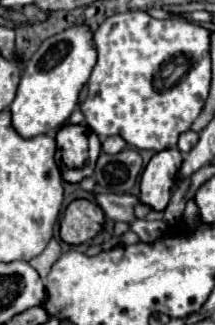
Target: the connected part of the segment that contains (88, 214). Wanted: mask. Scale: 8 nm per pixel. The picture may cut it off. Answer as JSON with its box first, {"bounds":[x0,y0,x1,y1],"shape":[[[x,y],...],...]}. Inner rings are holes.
{"bounds":[61,199,105,245],"shape":[[[87,199],[73,201],[61,219],[61,239],[69,245],[81,245],[95,237],[105,225],[103,209]]]}

